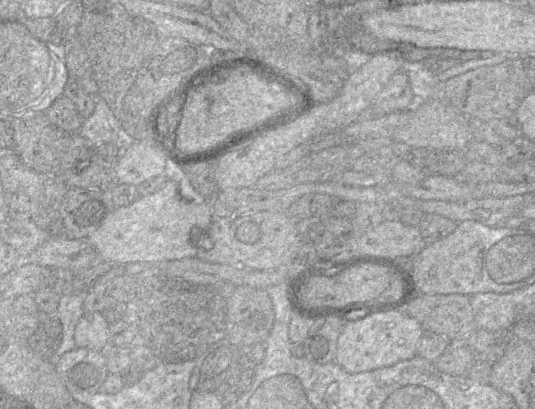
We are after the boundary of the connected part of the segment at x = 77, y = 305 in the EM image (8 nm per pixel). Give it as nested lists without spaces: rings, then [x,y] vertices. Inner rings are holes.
[[[78,292],[61,294],[56,314],[62,324],[62,341],[51,360],[49,360],[54,366],[64,353],[76,347],[74,330],[84,314],[84,294]]]

